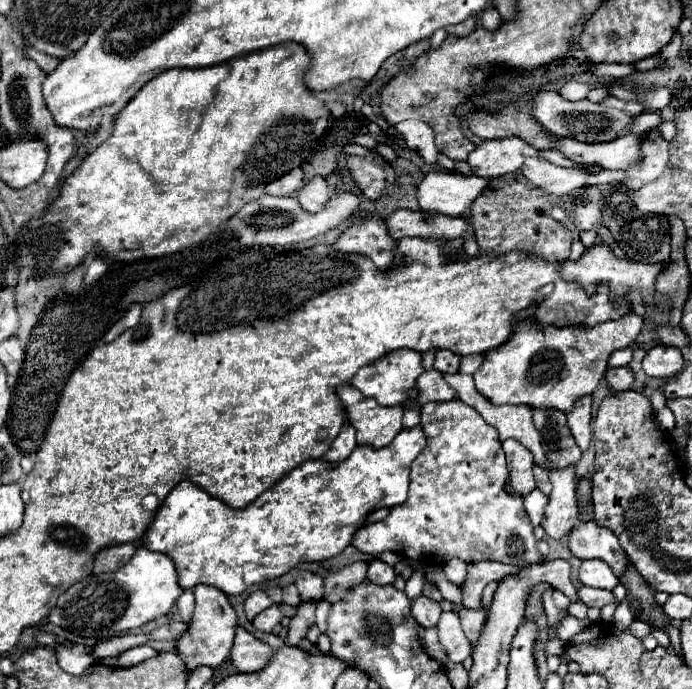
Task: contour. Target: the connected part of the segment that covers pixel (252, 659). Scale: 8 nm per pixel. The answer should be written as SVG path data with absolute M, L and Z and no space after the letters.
M237 626L235 630L235 642L231 648L231 656L229 660L233 662L233 666L241 672L259 672L263 670L263 666L269 664L273 656L273 650L257 640L253 634L249 634L245 628Z

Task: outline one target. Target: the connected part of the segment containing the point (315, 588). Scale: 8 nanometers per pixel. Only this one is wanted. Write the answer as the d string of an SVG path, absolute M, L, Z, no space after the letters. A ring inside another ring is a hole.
M305 572L301 574L297 580L295 580L297 588L299 588L299 594L301 594L301 600L303 602L321 602L323 600L323 578L313 574L313 572Z

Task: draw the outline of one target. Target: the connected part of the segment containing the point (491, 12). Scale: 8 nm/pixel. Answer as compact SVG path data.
M487 8L481 16L481 24L487 28L487 30L495 30L499 24L501 24L501 16L495 8Z

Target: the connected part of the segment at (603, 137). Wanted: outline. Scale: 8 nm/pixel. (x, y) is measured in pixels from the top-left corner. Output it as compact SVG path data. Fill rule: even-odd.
M541 92L533 98L533 116L555 136L559 138L573 138L579 142L589 142L589 144L597 144L597 142L611 142L619 136L625 136L631 132L633 126L633 118L645 112L643 102L639 100L619 100L619 98L605 98L601 102L589 102L589 100L581 100L581 102L569 102L565 98L561 98L559 92Z

